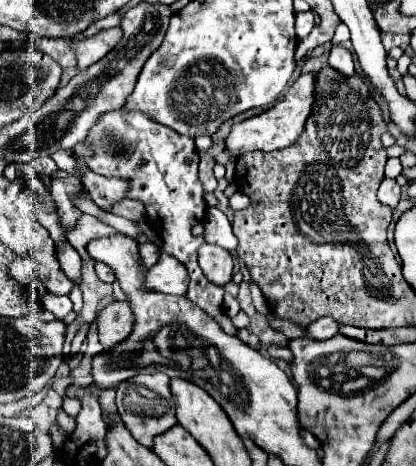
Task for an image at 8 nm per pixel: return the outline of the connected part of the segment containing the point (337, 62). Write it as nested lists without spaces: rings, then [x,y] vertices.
[[[332,45],[330,57],[328,57],[328,65],[334,67],[334,69],[338,69],[344,75],[352,75],[354,73],[352,53],[348,49],[344,49],[342,45]]]

